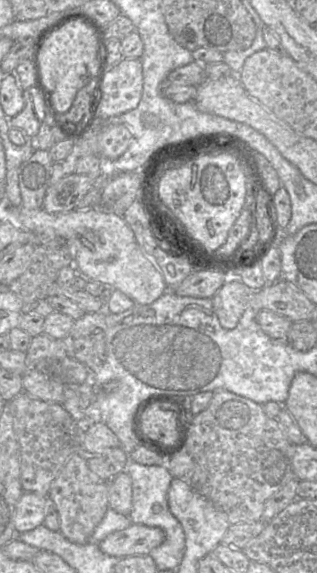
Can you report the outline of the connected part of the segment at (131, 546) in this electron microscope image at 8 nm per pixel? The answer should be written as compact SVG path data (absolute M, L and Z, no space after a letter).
M132 523L126 529L115 531L98 543L99 549L112 557L148 555L165 540L161 528Z

